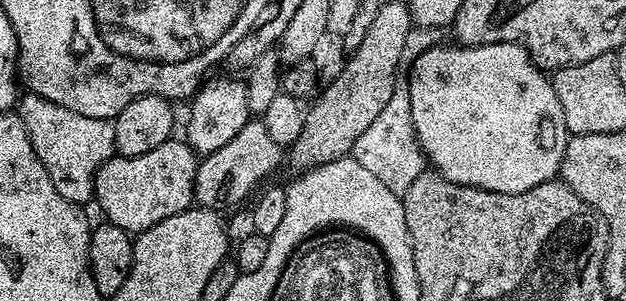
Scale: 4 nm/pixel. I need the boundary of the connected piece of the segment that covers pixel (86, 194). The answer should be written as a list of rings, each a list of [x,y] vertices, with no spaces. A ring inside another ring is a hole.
[[[33,93],[23,94],[19,98],[16,111],[22,116],[22,123],[30,134],[32,149],[36,153],[36,157],[40,157],[44,169],[48,169],[48,177],[52,177],[52,185],[56,185],[56,193],[60,193],[60,197],[68,197],[70,203],[86,205],[86,202],[91,202],[94,199],[94,178],[100,165],[107,163],[116,154],[113,122],[108,119],[84,117],[72,109],[64,109]]]

